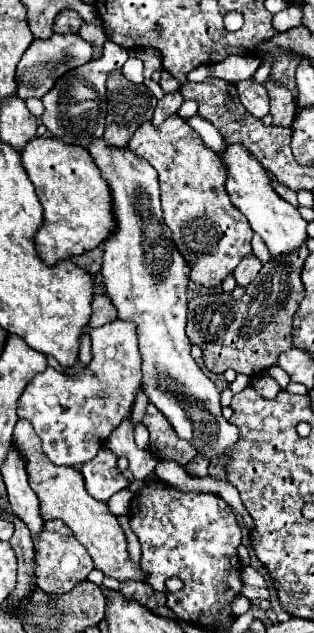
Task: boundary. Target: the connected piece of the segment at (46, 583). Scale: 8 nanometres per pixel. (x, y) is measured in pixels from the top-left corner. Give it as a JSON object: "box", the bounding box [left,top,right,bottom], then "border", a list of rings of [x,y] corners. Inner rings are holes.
{"box":[33,519,93,593],"border":[[[59,519],[45,521],[39,535],[33,535],[33,549],[35,549],[35,585],[41,587],[47,593],[67,593],[71,591],[79,581],[85,581],[87,575],[93,571],[93,561],[89,559],[89,553],[77,539],[73,539],[73,533],[65,523]]]}

